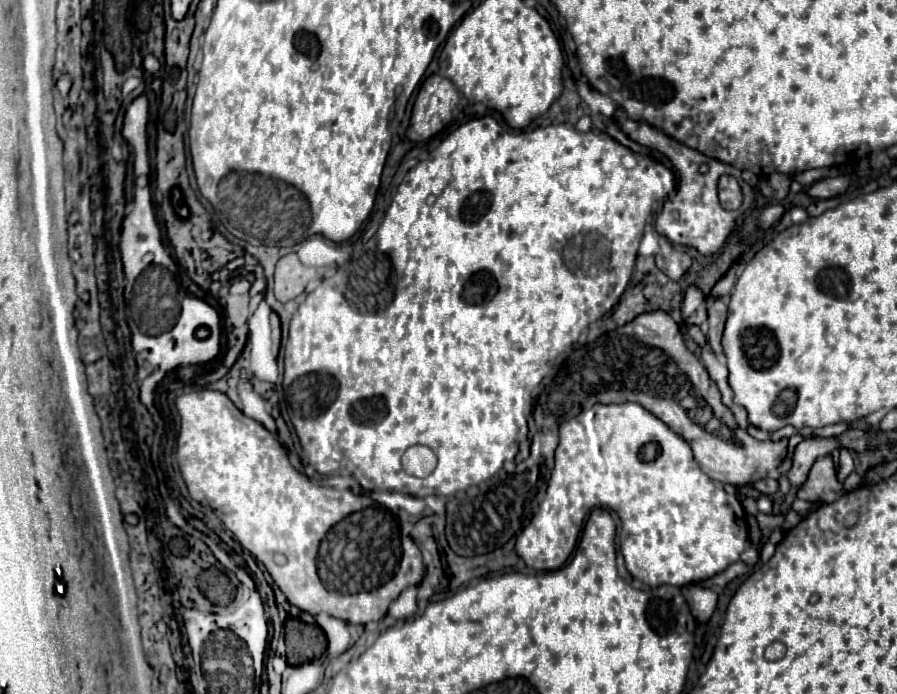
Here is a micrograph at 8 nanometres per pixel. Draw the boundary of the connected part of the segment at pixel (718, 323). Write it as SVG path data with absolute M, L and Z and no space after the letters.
M725 298L709 300L709 334L707 334L707 340L709 340L711 350L717 356L723 354L721 336L723 336L725 320L727 320L727 300Z

